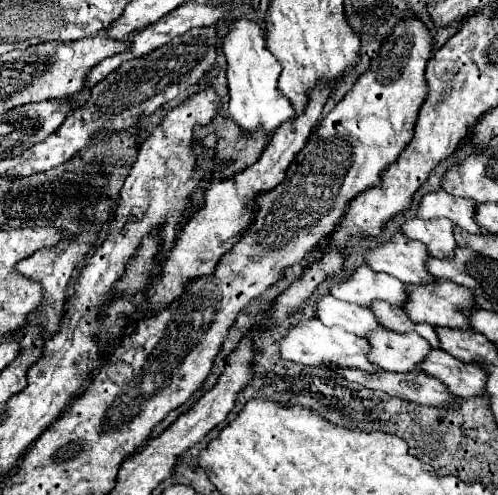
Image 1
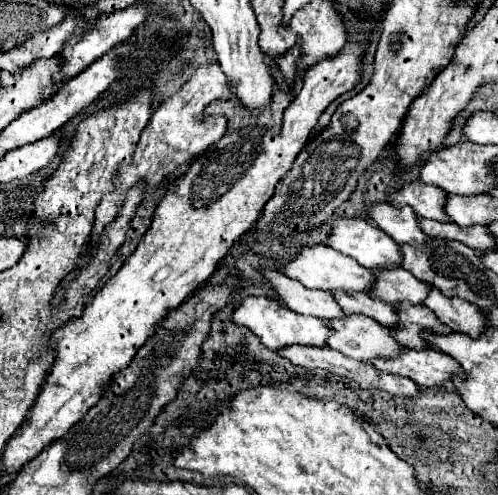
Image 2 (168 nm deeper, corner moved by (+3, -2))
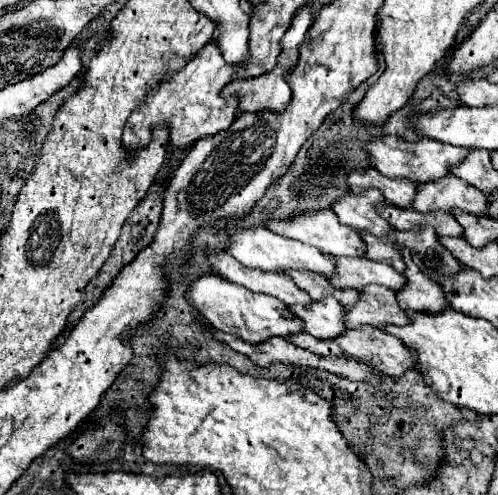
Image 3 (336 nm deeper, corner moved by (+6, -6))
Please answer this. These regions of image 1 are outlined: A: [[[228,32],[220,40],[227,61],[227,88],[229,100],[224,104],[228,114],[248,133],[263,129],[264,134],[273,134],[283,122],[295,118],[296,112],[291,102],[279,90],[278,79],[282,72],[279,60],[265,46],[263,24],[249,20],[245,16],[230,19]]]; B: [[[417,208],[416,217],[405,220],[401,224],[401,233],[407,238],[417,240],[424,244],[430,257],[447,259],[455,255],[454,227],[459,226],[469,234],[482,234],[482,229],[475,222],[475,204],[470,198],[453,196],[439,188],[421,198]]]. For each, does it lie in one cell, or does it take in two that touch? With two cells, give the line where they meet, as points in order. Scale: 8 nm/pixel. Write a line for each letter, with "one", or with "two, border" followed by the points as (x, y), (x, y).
A: one
B: two, border (416, 217), (445, 217), (454, 226)

